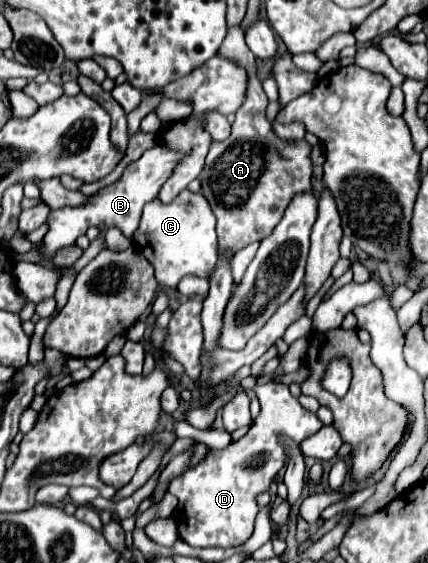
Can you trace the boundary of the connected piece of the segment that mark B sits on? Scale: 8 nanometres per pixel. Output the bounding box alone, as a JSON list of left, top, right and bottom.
[39,145,185,271]

